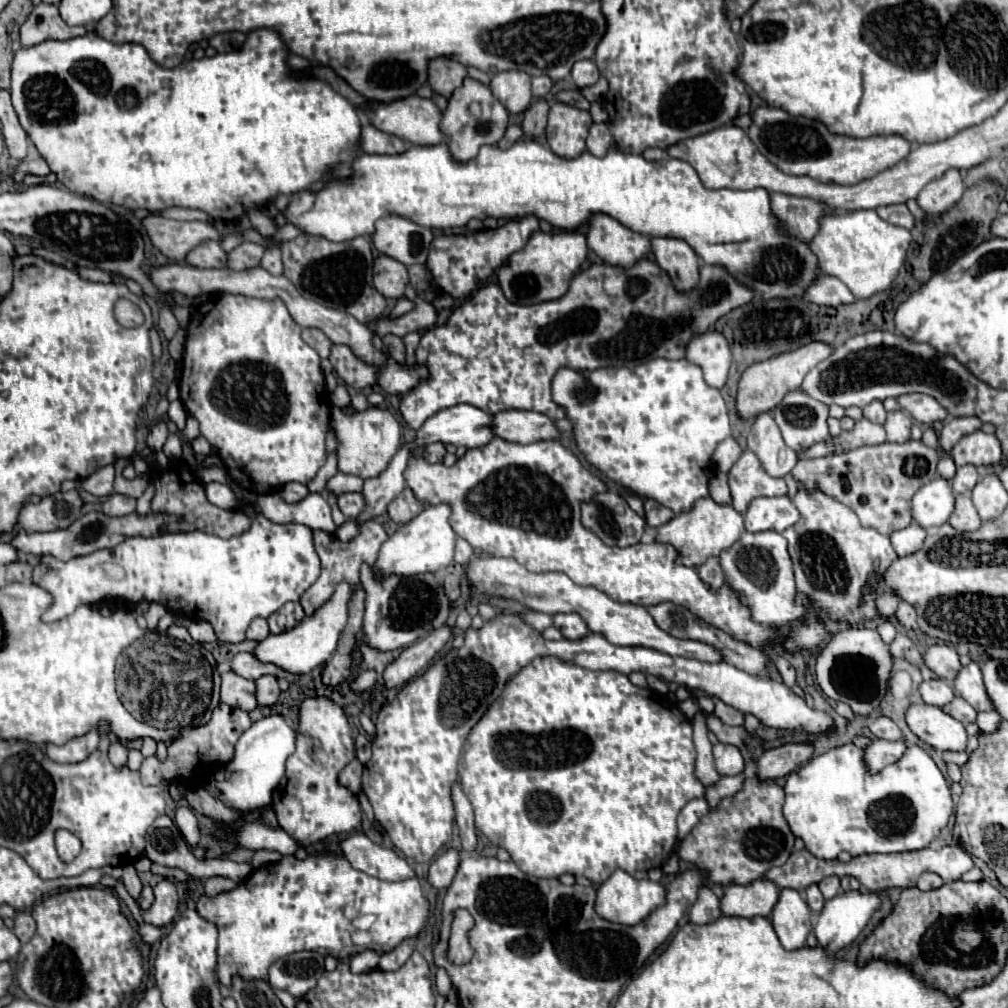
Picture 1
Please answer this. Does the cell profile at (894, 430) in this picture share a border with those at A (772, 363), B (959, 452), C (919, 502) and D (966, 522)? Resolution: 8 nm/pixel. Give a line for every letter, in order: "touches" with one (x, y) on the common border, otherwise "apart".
A: apart
B: apart
C: apart
D: apart

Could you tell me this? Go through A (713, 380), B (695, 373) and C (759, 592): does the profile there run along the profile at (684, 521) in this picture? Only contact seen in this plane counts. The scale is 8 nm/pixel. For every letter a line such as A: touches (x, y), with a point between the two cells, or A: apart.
A: apart
B: touches (693, 505)
C: touches (731, 544)

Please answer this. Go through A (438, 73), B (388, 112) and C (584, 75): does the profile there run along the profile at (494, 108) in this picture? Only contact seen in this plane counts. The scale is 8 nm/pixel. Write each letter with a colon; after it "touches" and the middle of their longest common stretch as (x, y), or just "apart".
A: touches (457, 88)
B: touches (443, 127)
C: apart

